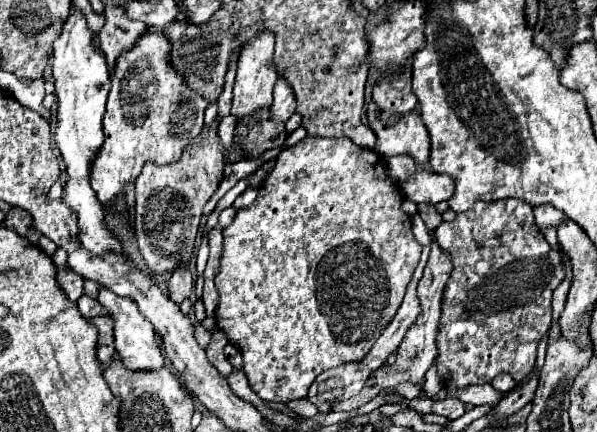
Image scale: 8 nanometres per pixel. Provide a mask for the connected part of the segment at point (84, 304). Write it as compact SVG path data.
M83 295L83 297L77 301L77 307L79 307L79 311L81 311L81 315L83 315L85 319L91 319L91 317L95 317L95 315L107 315L105 307L103 307L97 299L93 299L93 297L89 297L89 295Z

